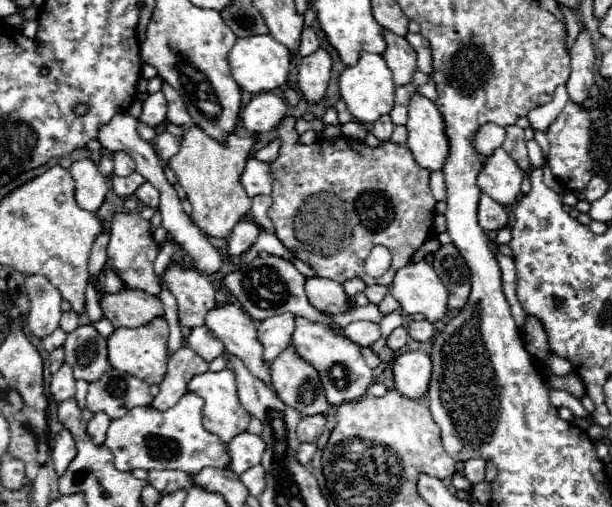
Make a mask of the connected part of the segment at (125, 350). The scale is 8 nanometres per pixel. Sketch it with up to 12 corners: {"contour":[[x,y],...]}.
{"contour":[[162,317],[108,337],[114,369],[148,385],[168,363],[168,325]]}

